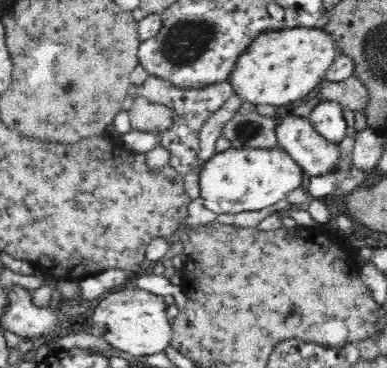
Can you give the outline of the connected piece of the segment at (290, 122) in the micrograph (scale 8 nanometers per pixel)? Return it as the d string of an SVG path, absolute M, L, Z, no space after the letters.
M283 116L276 122L274 133L279 147L311 176L325 174L331 168L338 170L339 146L323 140L305 118Z

